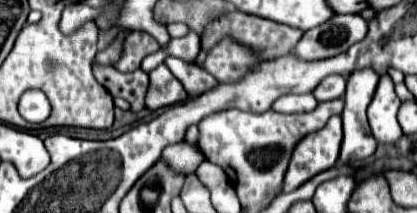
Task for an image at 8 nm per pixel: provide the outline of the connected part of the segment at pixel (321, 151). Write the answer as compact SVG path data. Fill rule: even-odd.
M333 115L323 129L305 135L291 153L291 161L279 195L295 191L313 175L333 167L339 157L341 139L343 139L343 133L341 133L339 115Z

